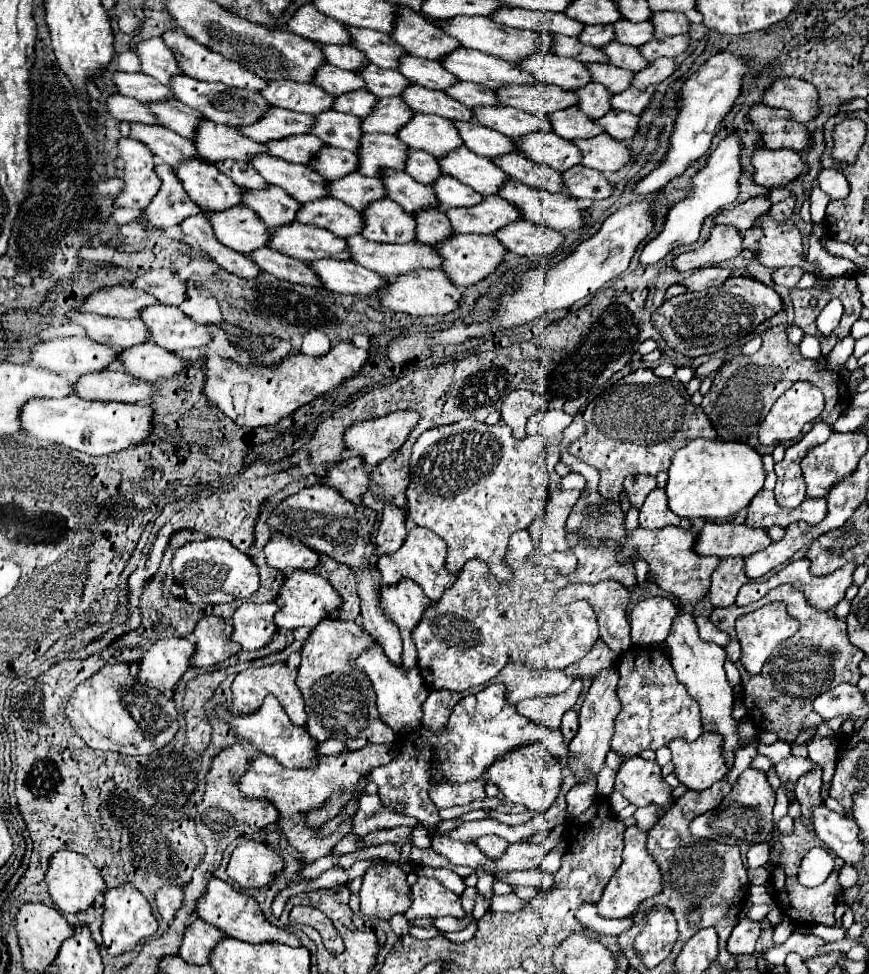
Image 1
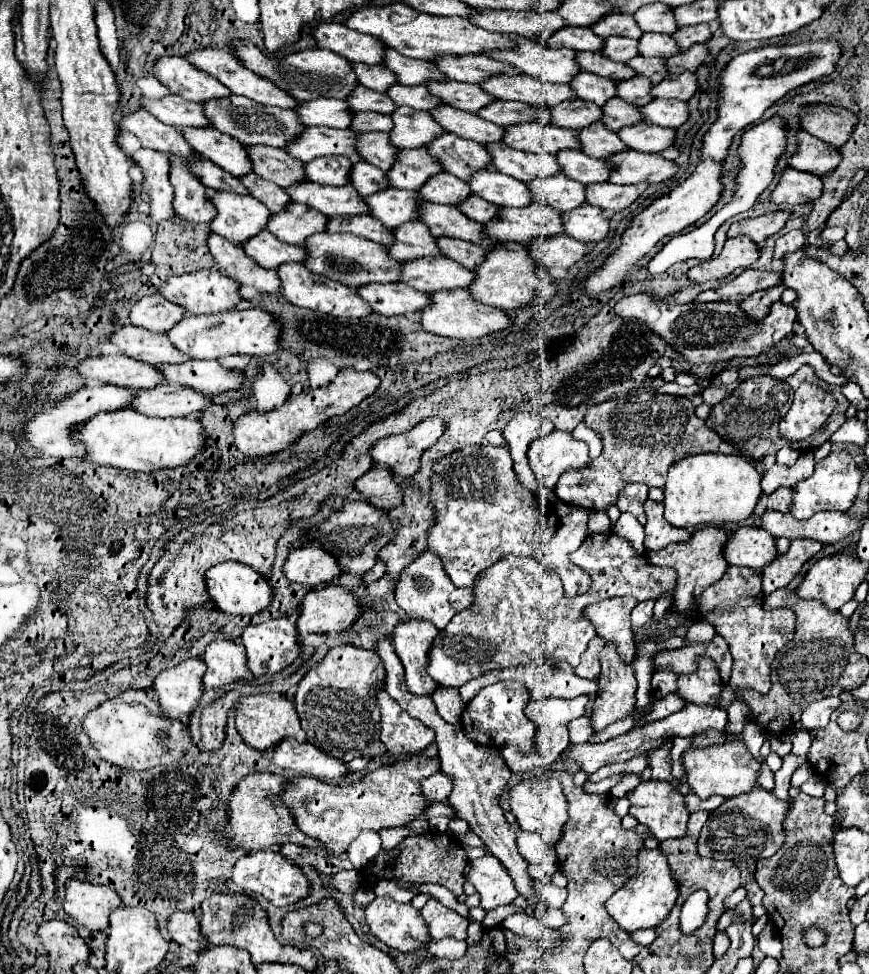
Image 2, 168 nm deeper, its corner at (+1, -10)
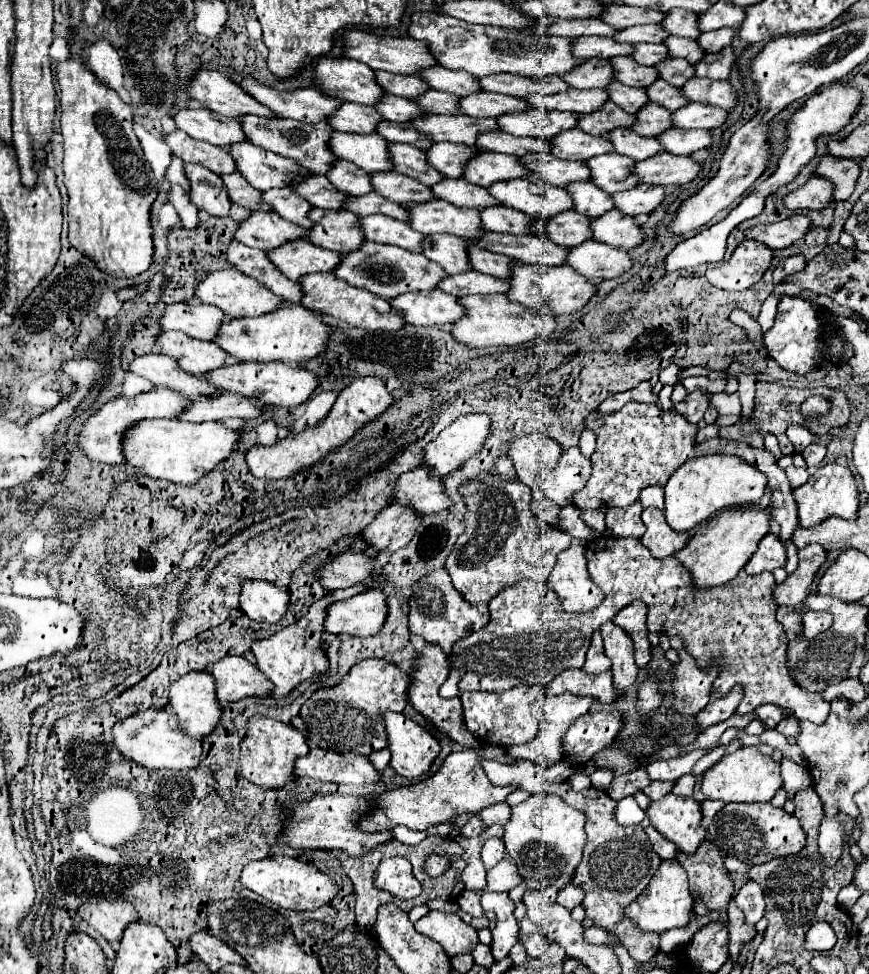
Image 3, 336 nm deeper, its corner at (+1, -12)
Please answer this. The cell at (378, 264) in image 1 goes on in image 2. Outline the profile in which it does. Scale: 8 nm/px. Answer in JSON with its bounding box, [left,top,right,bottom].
[400,257,476,293]

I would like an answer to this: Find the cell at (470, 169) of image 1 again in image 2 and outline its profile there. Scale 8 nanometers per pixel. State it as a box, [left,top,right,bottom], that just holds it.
[468,171,534,207]

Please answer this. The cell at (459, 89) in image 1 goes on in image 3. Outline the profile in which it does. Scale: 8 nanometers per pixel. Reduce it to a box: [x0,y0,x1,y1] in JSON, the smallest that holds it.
[496,109,576,139]

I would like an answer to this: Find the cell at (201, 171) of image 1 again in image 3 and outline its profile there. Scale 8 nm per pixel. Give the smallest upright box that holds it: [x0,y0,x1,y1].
[234,211,304,251]

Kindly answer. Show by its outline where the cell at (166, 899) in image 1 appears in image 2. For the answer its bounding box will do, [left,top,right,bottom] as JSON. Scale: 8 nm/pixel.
[168,913,210,953]

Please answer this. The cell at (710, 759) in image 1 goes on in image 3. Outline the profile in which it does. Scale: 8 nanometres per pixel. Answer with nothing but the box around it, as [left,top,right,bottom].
[700,747,782,803]

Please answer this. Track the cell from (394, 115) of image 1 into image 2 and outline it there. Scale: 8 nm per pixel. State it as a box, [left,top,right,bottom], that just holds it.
[390,107,446,149]

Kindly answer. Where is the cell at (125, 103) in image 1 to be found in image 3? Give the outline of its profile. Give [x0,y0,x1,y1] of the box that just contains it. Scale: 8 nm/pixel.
[164,131,236,173]

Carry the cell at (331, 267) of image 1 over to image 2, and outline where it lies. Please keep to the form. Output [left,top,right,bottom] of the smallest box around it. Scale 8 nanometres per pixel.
[356,283,430,315]

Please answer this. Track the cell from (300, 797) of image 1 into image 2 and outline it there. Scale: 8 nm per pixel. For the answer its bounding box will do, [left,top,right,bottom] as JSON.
[282,757,440,853]

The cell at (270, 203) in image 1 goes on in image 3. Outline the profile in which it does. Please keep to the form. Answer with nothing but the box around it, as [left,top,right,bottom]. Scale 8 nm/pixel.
[304,207,364,255]

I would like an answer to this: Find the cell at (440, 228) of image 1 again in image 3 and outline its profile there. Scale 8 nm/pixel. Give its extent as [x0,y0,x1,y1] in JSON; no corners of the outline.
[466,247,512,279]

